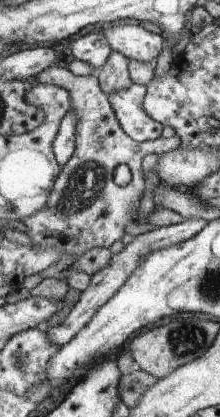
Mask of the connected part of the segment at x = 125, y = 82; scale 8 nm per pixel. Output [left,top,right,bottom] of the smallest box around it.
[96,50,132,96]

